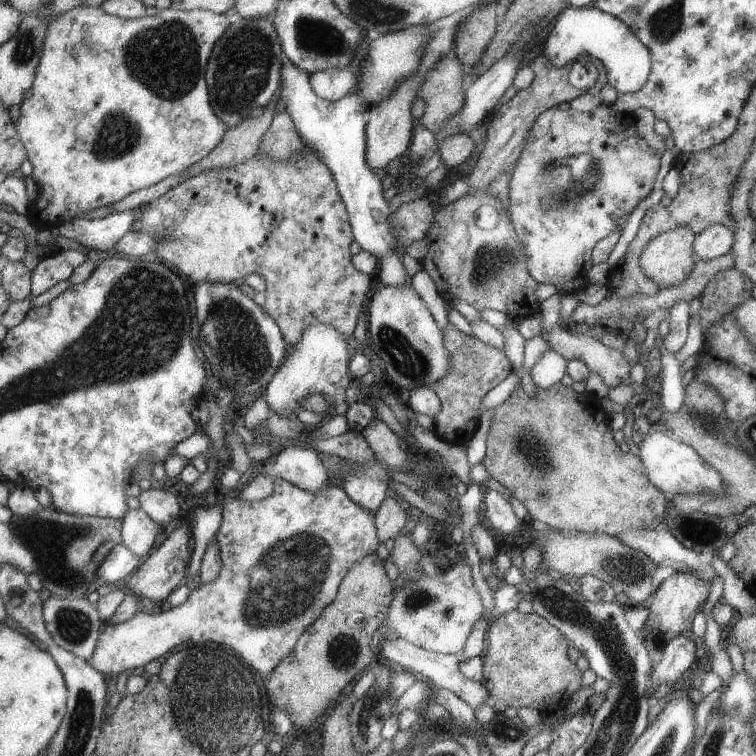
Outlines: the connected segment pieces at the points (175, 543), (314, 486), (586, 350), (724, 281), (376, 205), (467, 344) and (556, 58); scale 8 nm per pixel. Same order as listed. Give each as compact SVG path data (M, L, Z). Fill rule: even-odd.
M181 519L180 525L167 536L167 539L162 542L155 552L151 552L151 554L146 555L142 559L141 564L131 572L131 575L126 580L119 584L103 583L96 590L98 596L105 596L119 585L123 588L125 594L149 598L153 602L159 602L160 600L165 603L167 595L171 594L175 586L177 586L177 582L185 576L185 567L189 563L190 554L189 546L187 546L187 542L189 542L188 528L186 519Z
M289 446L281 447L279 451L273 464L259 464L256 469L314 495L326 486L330 477L328 470L312 448Z
M557 324L546 333L551 350L563 358L577 359L585 363L589 371L601 376L608 387L629 384L631 364L618 349L605 347L598 339L583 333L569 332Z
M733 267L720 270L701 291L700 318L709 325L715 324L725 313L751 297L754 286L745 274Z
M291 63L283 65L280 75L282 83L279 97L285 103L285 112L291 117L303 142L331 171L339 196L345 202L346 212L349 214L354 241L378 260L374 276L385 286L409 287L411 276L406 273L400 259L401 249L397 246L395 234L392 232L389 221L391 210L382 195L380 174L373 172L365 162L366 102L355 89L349 96L345 95L335 102L319 98L309 84L308 74Z
M449 322L443 329L443 340L446 352L451 358L451 368L447 369L432 386L440 400L439 412L433 418L433 432L439 439L449 444L463 445L477 428L481 398L507 378L513 368L507 357L503 356L503 351L499 352L499 349L485 346L485 343L477 338L465 336ZM489 354L499 354L499 356L489 356Z
M567 5L563 12L557 15L557 20L547 36L543 55L556 69L563 67L564 64L573 63L580 57L599 59L605 68L607 84L611 88L615 88L617 94L632 93L642 87L646 83L651 66L650 50L634 35L634 32L618 17L611 16L593 6L574 7Z

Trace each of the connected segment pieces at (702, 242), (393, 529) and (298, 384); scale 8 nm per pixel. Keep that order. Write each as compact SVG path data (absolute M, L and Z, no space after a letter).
M712 224L705 231L694 236L693 251L695 260L709 260L730 252L733 233L729 227Z
M385 495L384 501L373 514L378 540L389 544L403 528L410 514L411 512L405 506L398 506L393 497Z
M313 323L306 328L300 342L291 347L291 356L286 356L282 367L270 380L265 392L268 408L278 415L297 412L300 405L310 396L317 394L339 394L336 405L344 404L341 382L347 376L347 342L342 333L323 323Z

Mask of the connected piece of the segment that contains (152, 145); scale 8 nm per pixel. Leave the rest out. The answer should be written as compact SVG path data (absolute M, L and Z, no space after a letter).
M89 5L78 6L75 8L71 8L71 10L66 10L57 16L51 17L48 20L47 30L45 39L42 42L42 56L39 59L37 72L34 76L34 82L32 84L31 96L24 100L23 103L19 105L19 118L17 120L18 124L18 133L19 138L22 140L22 144L26 149L26 156L29 159L29 162L32 164L32 173L31 178L35 181L37 185L37 196L34 201L31 201L29 210L27 214L25 214L28 221L33 224L37 230L39 229L47 229L50 230L52 226L56 224L62 223L63 221L69 219L79 219L82 217L75 217L77 214L81 214L81 212L85 212L86 210L91 210L93 208L97 208L97 206L107 206L113 204L117 200L123 198L123 196L129 194L130 192L135 192L135 190L141 190L141 188L145 188L147 186L151 186L160 180L163 180L165 177L170 174L177 174L184 171L187 167L190 167L193 163L197 163L199 159L202 159L205 155L209 155L211 151L214 150L215 147L218 146L218 142L222 139L222 136L225 135L227 128L224 126L222 121L215 116L215 113L212 111L211 106L209 106L208 101L208 90L207 85L204 79L204 70L206 69L206 62L215 44L215 41L226 32L227 27L230 26L239 16L237 14L228 15L227 13L214 13L208 10L203 9L191 9L188 11L180 11L179 9L171 9L164 8L159 11L155 16L147 16L143 15L134 19L124 19L121 17L116 17L115 15L107 14L103 12L99 7L91 7Z

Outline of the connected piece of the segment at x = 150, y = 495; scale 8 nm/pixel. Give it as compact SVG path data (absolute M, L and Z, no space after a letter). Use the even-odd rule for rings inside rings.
M152 485L147 490L142 490L138 494L137 500L139 507L159 527L169 523L172 519L179 518L180 508L176 496L169 491L163 490L160 485Z

